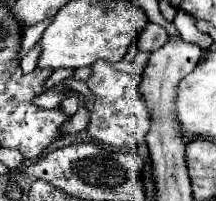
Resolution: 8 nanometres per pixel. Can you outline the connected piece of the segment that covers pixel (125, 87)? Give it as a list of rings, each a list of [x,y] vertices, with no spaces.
[[[131,44],[125,58],[119,62],[97,62],[91,66],[93,76],[87,80],[89,88],[95,94],[95,108],[91,110],[91,122],[89,122],[89,134],[91,138],[107,144],[117,146],[121,150],[135,150],[149,132],[149,112],[139,96],[137,88],[141,82],[141,72],[147,66],[149,52],[143,52],[137,48],[137,44]]]

